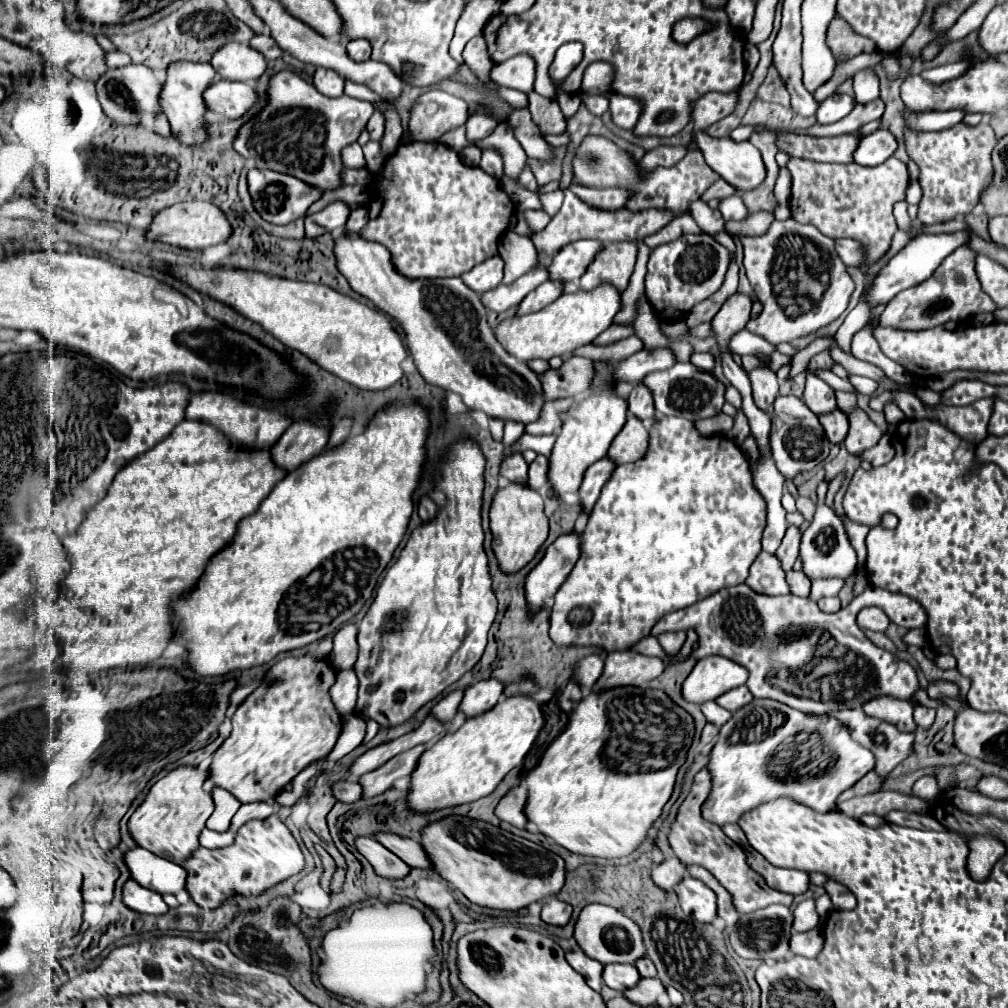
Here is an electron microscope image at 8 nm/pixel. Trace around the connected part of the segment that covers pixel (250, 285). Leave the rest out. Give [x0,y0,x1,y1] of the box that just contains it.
[170,262,408,390]

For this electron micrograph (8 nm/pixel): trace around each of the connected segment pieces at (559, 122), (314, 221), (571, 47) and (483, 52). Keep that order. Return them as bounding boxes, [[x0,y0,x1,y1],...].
[[528,91,566,134],[304,200,350,238],[550,42,582,88],[462,36,492,80]]

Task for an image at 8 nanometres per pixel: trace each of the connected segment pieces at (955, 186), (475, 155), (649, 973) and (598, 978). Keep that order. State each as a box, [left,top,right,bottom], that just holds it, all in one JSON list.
[[906,122,996,224],[460,146,482,166],[634,956,656,978],[566,950,604,992]]

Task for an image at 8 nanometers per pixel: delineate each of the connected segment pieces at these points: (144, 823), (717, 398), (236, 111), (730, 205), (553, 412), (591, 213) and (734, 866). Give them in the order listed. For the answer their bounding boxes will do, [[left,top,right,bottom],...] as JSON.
[[128,766,214,864],[644,364,726,420],[204,80,260,118],[718,196,746,220],[526,400,572,434],[532,190,676,262],[670,768,792,914]]

